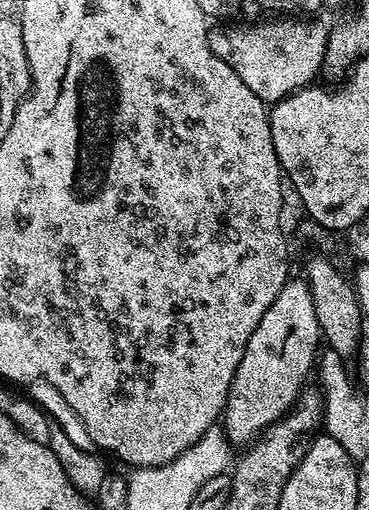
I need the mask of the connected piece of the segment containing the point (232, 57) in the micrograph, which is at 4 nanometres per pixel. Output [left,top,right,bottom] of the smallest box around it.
[207,16,329,104]

